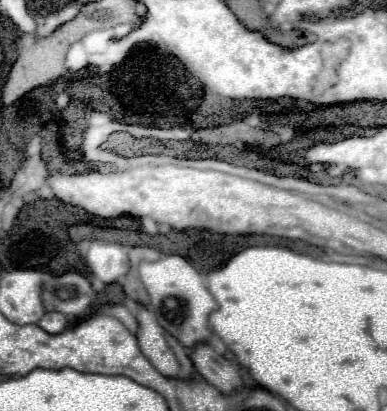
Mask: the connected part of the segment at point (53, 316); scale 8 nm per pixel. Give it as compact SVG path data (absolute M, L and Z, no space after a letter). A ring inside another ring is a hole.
M52 311L52 313L46 313L46 315L40 319L38 325L40 325L44 331L48 331L48 333L54 335L54 333L66 329L68 319L66 319L66 315L62 315L62 313L58 313L58 311Z

